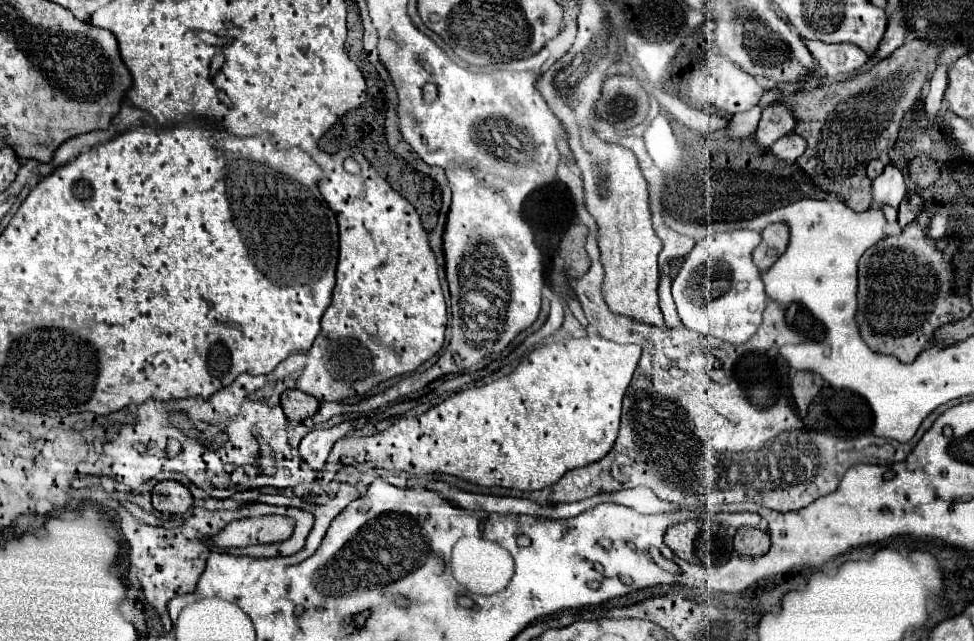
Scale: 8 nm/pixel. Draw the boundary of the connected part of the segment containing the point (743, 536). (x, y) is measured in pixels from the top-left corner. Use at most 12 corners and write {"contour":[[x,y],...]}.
{"contour":[[739,527],[735,549],[739,555],[765,555],[769,533]]}

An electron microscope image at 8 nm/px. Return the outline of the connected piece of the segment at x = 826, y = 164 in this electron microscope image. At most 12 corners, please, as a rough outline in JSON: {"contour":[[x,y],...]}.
{"contour":[[907,41],[865,73],[777,99],[797,163],[855,211],[939,47]]}

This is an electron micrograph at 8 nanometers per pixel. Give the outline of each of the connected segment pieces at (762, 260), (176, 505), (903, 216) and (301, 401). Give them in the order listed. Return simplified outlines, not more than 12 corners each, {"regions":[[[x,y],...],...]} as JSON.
{"regions":[[[773,223],[753,251],[759,271],[767,271],[787,249],[789,227]],[[159,481],[151,491],[161,513],[185,513],[191,491],[179,481]],[[909,191],[899,205],[899,225],[909,225],[923,209],[921,195]],[[299,389],[281,395],[291,421],[313,417],[319,401]]]}

